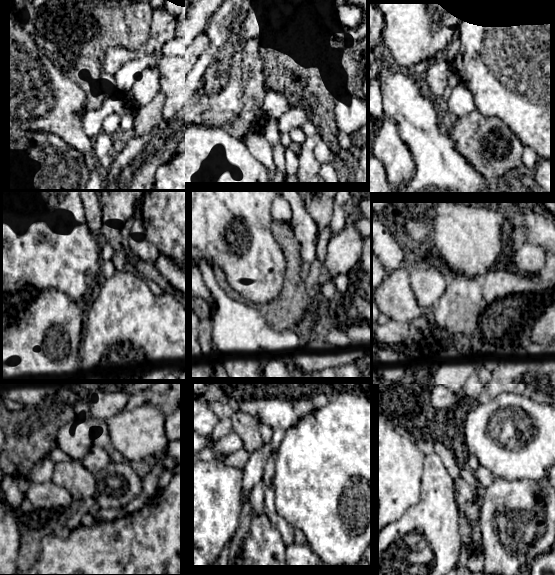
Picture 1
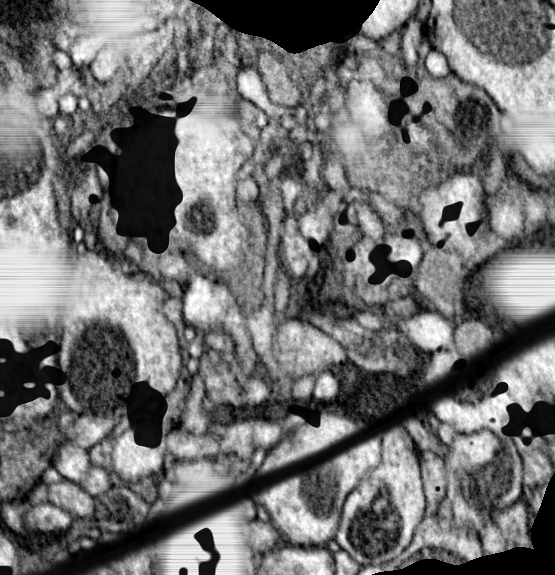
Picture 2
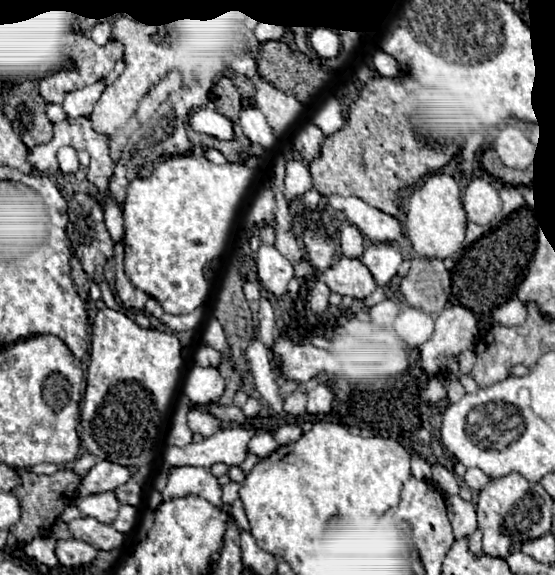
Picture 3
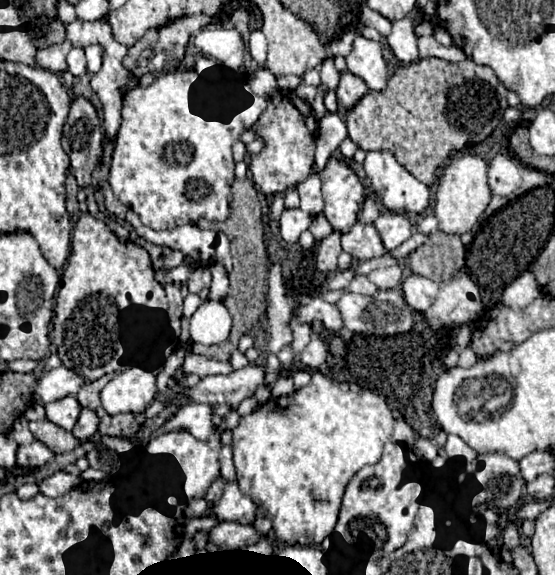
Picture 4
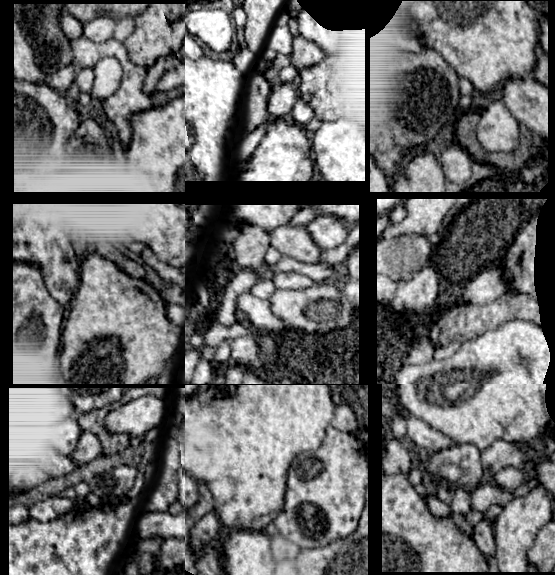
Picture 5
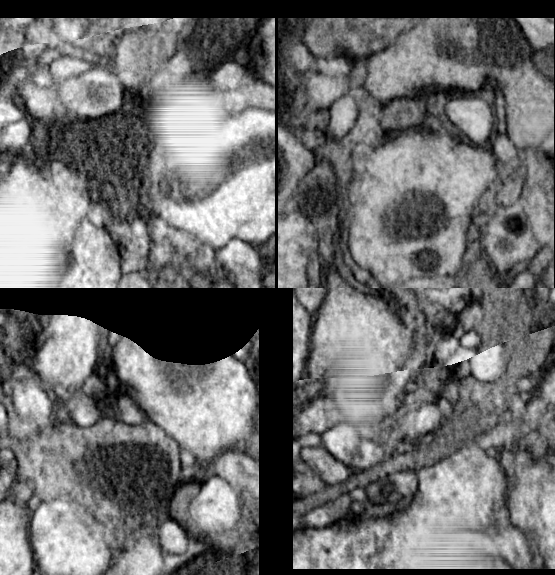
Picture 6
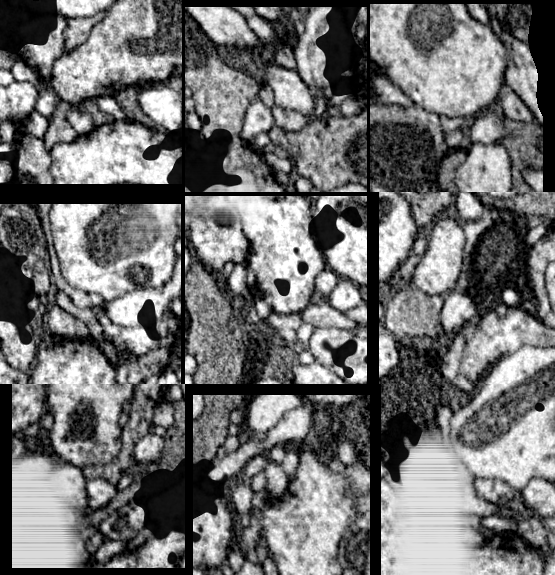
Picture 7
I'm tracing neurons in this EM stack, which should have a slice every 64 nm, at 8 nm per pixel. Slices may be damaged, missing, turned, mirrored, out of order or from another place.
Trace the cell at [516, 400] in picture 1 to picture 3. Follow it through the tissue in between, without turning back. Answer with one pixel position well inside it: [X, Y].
[523, 426]

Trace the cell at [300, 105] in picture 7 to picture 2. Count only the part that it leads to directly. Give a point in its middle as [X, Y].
[367, 108]

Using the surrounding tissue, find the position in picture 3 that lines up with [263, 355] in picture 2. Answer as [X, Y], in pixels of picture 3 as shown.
[251, 371]

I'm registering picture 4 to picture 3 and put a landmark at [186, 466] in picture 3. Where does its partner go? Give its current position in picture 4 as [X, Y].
[182, 405]

